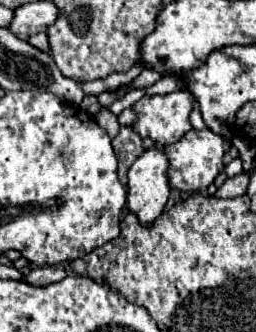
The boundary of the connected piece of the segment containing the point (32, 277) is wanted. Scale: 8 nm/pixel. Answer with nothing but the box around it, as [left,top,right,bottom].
[23,267,67,287]

